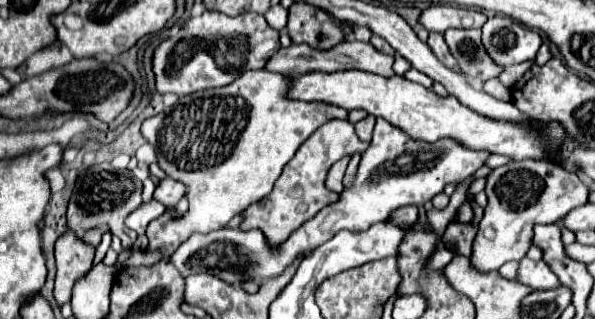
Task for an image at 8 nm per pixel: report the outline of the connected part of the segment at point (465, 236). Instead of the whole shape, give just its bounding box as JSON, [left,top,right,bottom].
[444,200,482,256]

